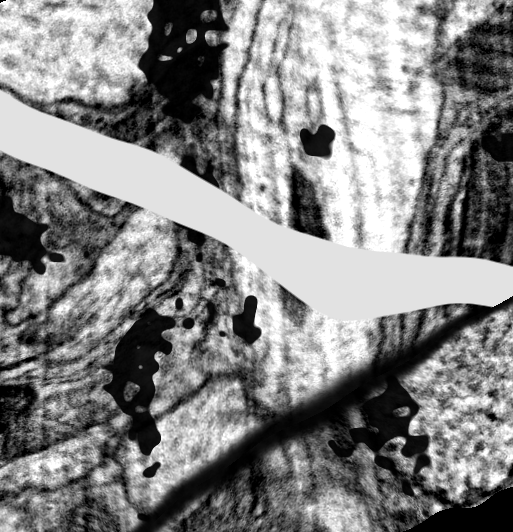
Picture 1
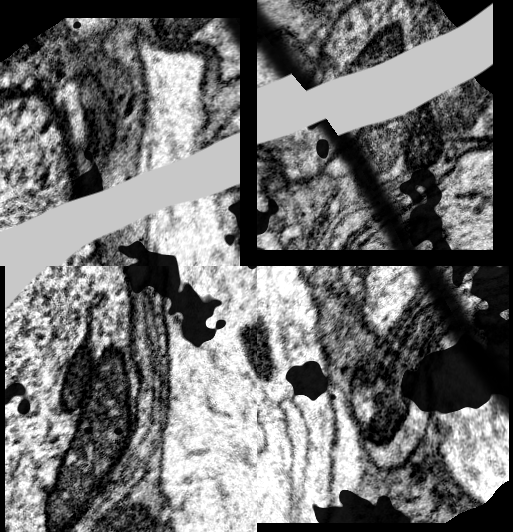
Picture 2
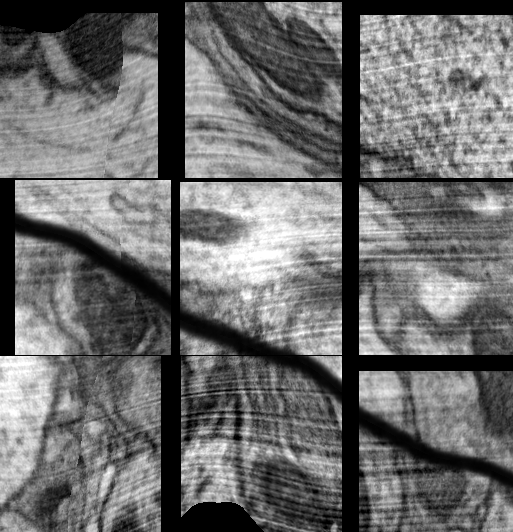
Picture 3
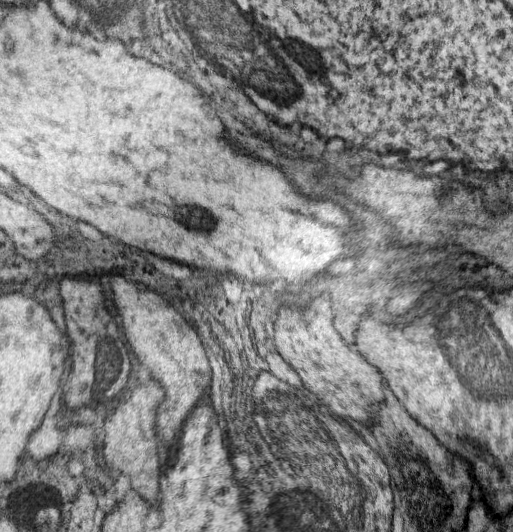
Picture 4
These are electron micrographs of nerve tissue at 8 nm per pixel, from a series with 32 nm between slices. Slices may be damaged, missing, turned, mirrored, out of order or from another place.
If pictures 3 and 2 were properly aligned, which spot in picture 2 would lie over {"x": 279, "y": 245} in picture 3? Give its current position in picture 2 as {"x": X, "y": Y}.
{"x": 255, "y": 292}

